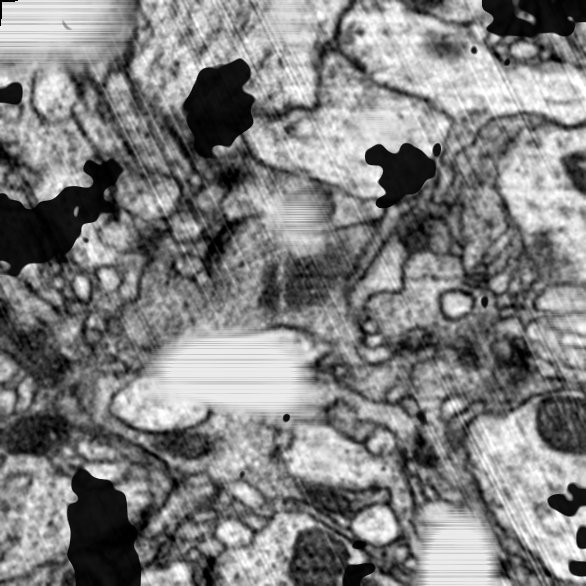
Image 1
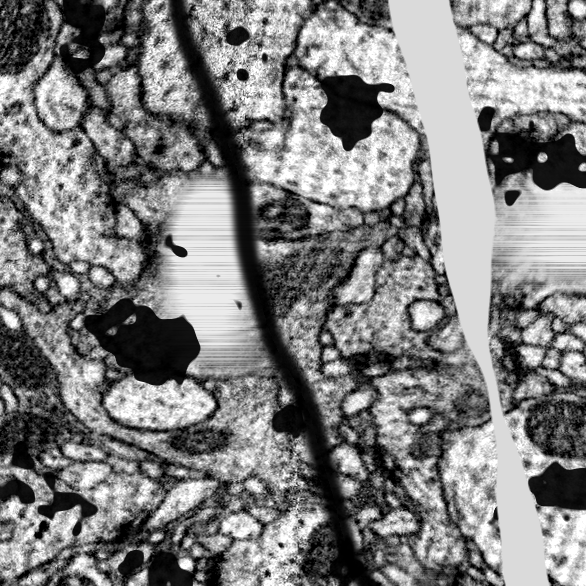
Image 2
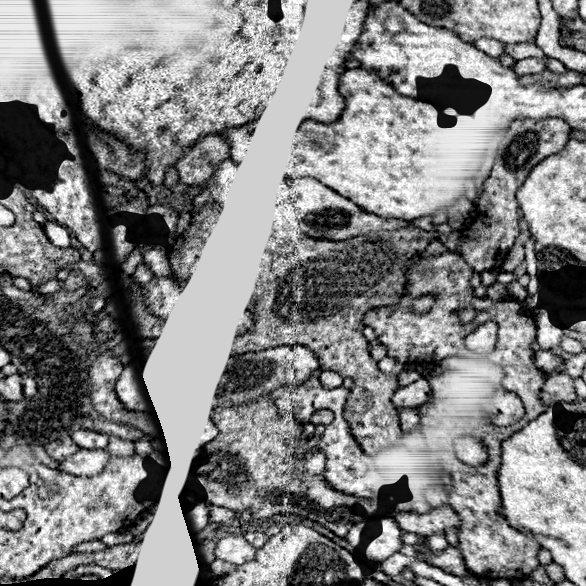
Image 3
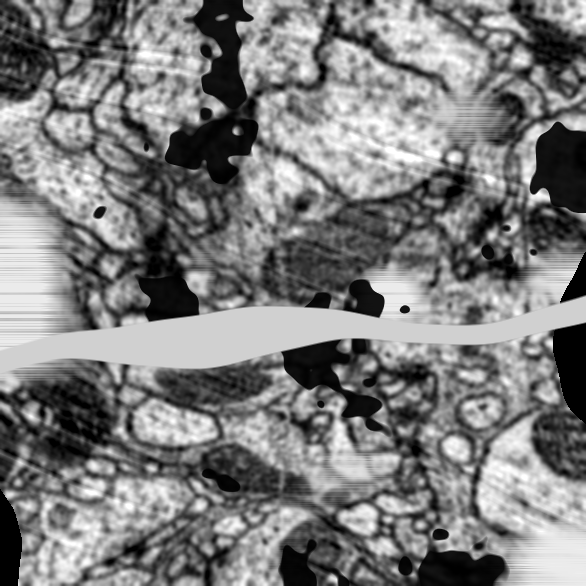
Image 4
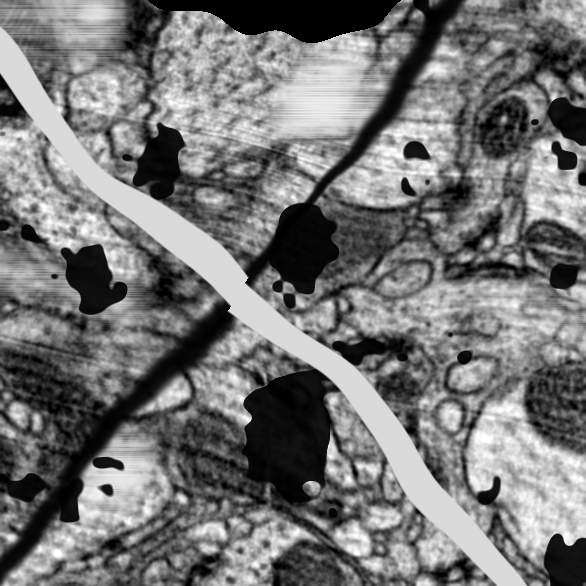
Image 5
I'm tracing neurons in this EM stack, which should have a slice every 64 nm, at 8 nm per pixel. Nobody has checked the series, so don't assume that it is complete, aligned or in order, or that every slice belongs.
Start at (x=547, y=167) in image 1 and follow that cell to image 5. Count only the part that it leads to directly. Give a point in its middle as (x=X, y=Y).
(x=573, y=237)

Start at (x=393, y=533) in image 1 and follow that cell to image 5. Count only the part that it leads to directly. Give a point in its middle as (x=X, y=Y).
(x=351, y=537)

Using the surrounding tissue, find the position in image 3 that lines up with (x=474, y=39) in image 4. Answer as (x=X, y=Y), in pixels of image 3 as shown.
(x=496, y=71)

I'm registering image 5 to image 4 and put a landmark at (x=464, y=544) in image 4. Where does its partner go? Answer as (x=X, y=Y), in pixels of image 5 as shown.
(x=443, y=544)

